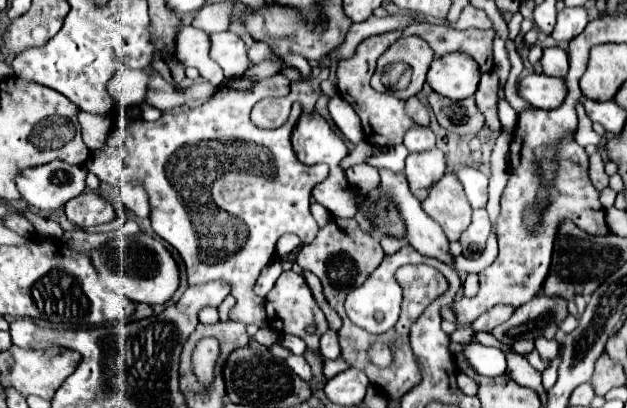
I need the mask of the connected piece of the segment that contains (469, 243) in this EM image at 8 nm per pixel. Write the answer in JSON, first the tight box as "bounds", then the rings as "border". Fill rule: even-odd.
{"bounds":[460,208,490,258],"border":[[[486,208],[474,210],[472,214],[472,224],[462,232],[460,236],[460,244],[464,248],[462,256],[470,258],[472,254],[478,254],[486,248],[486,238],[490,234],[490,218]]]}

